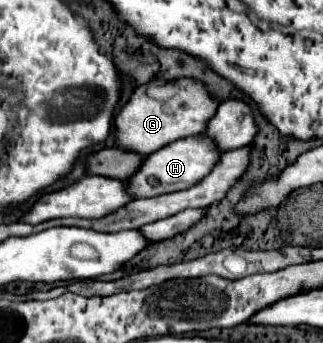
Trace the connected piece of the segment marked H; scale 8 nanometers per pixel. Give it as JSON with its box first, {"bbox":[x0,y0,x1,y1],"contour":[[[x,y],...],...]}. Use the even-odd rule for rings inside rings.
{"bbox":[128,135,222,199],"contour":[[[206,135],[178,139],[162,149],[158,149],[150,157],[146,155],[146,161],[142,161],[142,167],[138,169],[138,173],[134,173],[134,177],[128,179],[130,193],[140,199],[140,197],[156,197],[162,193],[188,189],[188,187],[196,185],[196,181],[202,181],[202,177],[206,177],[210,173],[210,169],[214,169],[214,163],[218,163],[218,155],[222,155],[222,151]]]}

